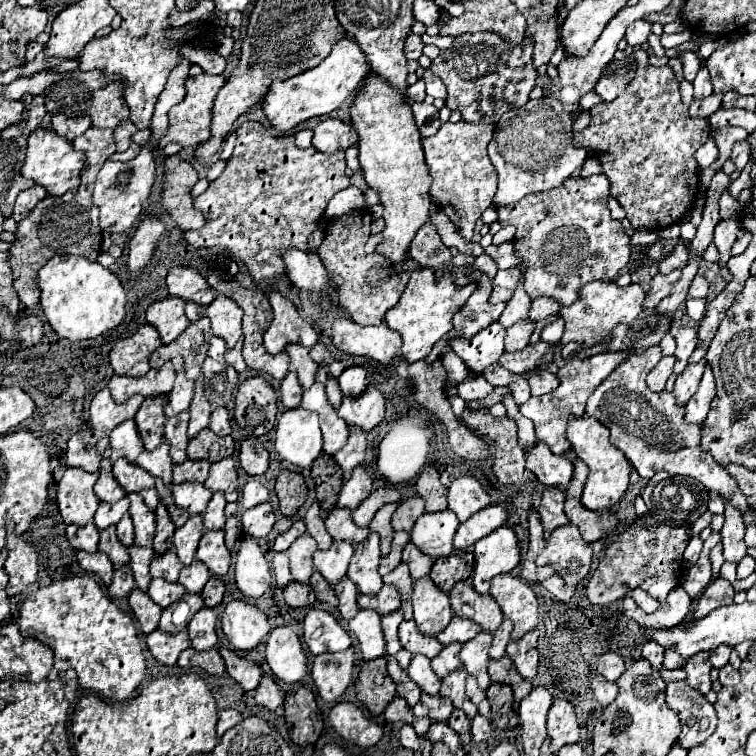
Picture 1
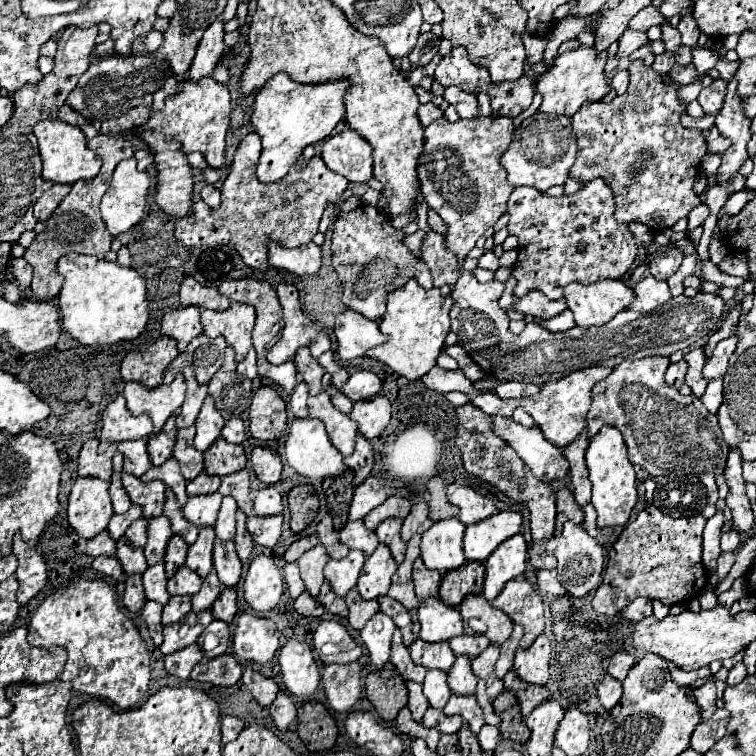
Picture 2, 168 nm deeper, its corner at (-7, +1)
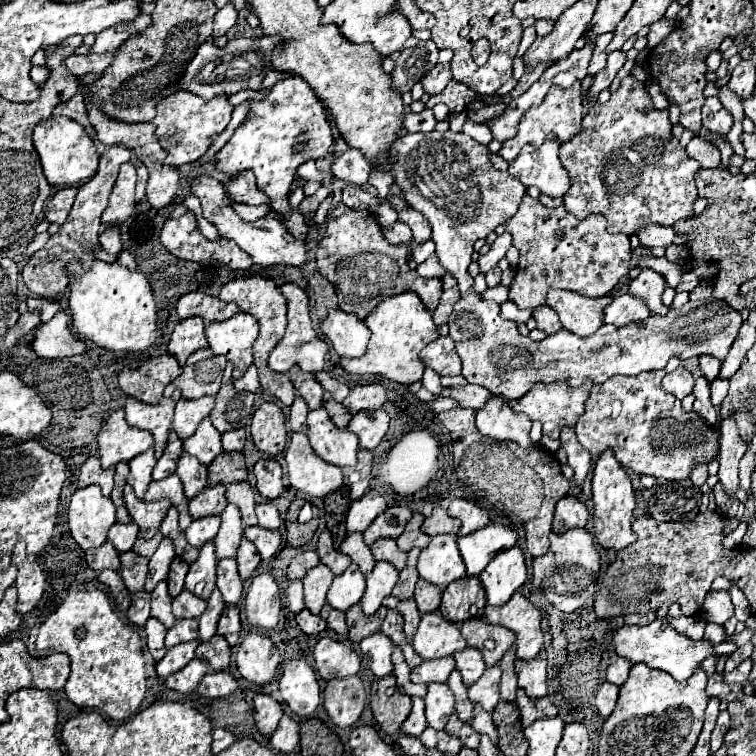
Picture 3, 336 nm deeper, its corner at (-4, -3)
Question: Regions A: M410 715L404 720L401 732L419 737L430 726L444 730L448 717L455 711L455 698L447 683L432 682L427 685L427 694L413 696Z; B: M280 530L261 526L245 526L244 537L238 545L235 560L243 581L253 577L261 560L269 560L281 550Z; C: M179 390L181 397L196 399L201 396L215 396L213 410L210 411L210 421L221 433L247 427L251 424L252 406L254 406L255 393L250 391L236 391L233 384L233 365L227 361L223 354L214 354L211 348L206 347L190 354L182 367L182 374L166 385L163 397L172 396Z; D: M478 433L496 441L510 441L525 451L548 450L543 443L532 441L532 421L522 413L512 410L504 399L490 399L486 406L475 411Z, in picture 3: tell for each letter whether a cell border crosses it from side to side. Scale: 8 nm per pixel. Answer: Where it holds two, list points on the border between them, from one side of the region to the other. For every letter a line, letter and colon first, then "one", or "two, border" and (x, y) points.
A: two, border (423, 697), (424, 715), (428, 725)
B: two, border (244, 537), (256, 548), (257, 554), (262, 559)
C: two, border (227, 361), (221, 378), (215, 395)
D: one

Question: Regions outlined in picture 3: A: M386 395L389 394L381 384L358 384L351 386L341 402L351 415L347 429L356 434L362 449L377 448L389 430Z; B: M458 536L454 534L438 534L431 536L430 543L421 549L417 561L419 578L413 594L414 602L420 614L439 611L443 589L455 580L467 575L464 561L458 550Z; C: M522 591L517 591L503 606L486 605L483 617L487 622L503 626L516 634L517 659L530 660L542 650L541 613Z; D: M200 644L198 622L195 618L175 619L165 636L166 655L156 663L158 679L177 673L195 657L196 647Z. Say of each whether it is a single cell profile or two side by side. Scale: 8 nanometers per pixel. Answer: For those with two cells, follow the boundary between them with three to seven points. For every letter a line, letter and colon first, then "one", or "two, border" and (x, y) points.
A: two, border (385, 406), (383, 405), (372, 410), (362, 409), (351, 415)
B: two, border (419, 577), (431, 582), (443, 588)
C: one
D: two, border (198, 640), (184, 641), (167, 649)

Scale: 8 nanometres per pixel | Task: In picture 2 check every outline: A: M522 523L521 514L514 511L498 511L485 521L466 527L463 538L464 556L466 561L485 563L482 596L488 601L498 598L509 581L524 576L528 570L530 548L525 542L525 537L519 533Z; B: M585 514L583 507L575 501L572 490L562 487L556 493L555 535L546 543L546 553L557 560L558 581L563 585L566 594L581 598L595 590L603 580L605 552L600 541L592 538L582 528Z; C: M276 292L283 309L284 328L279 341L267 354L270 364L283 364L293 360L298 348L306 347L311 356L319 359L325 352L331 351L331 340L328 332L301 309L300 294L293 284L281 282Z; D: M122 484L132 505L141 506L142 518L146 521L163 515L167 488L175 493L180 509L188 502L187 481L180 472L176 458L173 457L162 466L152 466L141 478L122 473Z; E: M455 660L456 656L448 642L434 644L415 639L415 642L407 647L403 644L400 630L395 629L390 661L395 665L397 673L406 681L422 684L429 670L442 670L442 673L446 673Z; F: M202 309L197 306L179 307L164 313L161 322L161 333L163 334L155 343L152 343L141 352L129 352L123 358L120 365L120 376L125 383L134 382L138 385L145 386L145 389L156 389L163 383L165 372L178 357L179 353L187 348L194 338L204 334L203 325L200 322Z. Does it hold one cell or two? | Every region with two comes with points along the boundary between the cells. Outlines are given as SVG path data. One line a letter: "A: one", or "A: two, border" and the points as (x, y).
A: two, border (518, 533), (514, 533), (506, 539), (485, 562)
B: two, border (581, 525), (568, 520), (562, 526), (560, 533), (555, 535)
C: one
D: two, border (139, 478), (143, 481), (159, 480), (167, 487)
E: two, border (409, 647), (410, 659), (427, 671)
F: two, border (163, 335), (168, 335), (175, 342), (176, 349), (179, 352)

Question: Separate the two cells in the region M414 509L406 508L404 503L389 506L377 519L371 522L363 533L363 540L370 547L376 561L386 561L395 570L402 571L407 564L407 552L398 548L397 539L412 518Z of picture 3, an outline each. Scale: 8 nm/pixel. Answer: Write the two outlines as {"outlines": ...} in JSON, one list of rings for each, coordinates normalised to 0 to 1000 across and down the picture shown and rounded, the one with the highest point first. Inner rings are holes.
{"outlines":[[[[534,665],[515,669],[505,680],[500,680],[499,687],[480,705],[483,720],[491,722],[501,712],[526,713],[548,677],[548,673],[537,672]]],[[[501,712],[489,724],[497,742],[511,742],[521,749],[522,754],[532,755],[538,746],[538,730],[526,725],[525,713]]]]}

